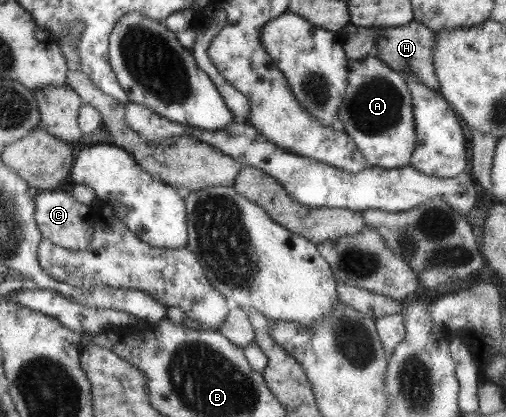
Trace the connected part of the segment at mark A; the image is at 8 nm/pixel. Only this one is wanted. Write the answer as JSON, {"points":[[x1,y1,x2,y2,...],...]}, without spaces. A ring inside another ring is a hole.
{"points":[[373,54,348,62,348,88,339,109,339,125,354,140,371,167,396,169,411,165,417,133,405,76]]}

